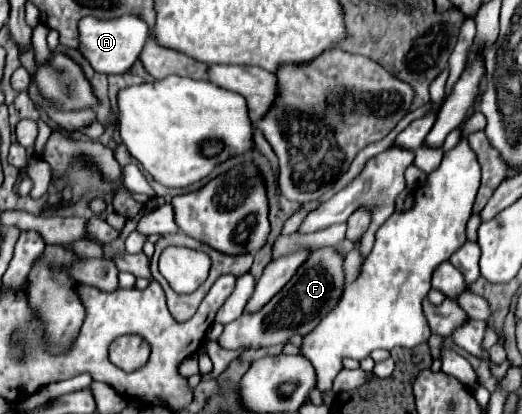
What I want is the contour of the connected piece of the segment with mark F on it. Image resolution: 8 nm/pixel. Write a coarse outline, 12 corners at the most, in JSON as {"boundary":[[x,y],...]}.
{"boundary":[[320,248],[258,312],[226,324],[222,348],[308,334],[344,290],[336,248]]}

